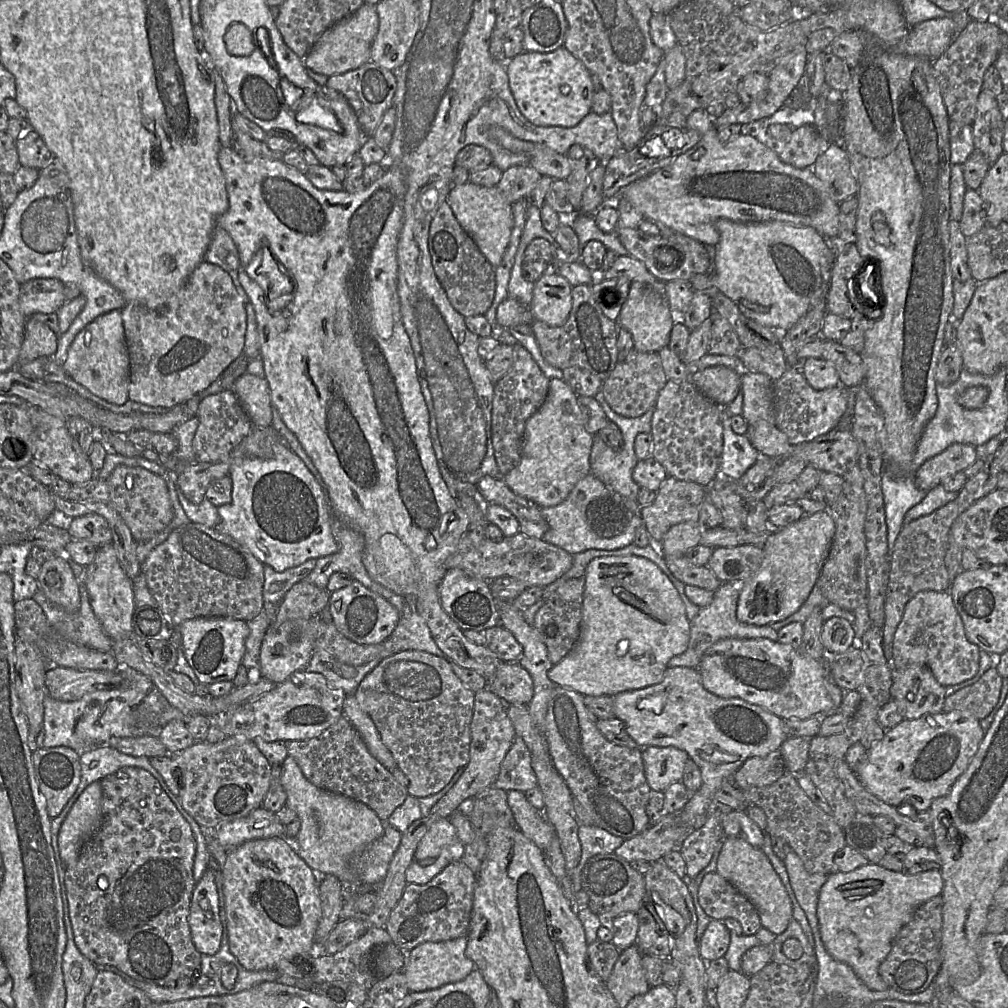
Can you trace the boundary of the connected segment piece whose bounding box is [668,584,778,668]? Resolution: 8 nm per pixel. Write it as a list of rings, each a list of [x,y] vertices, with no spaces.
[[[730,584],[721,585],[715,592],[710,605],[700,608],[698,615],[691,621],[690,639],[686,651],[678,656],[671,658],[668,667],[688,667],[698,668],[705,652],[717,641],[729,638],[737,639],[757,639],[767,638],[771,641],[777,641],[778,631],[772,629],[769,625],[756,626],[745,624],[738,621],[736,610],[740,591],[733,588]]]

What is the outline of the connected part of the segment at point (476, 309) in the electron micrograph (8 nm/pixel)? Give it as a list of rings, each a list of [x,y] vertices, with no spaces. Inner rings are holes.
[[[448,200],[441,204],[431,222],[428,246],[436,276],[454,309],[465,318],[484,315],[495,296],[495,269],[459,224]]]

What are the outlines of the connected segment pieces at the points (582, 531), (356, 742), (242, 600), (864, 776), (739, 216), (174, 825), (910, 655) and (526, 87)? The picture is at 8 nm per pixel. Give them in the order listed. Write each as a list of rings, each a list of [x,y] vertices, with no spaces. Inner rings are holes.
[[[600,390],[594,398],[601,405],[608,421],[615,423],[620,429],[623,437],[623,447],[620,451],[614,451],[608,447],[598,435],[595,435],[590,454],[591,473],[576,483],[563,502],[553,507],[541,508],[541,513],[549,525],[542,540],[562,548],[571,555],[590,549],[616,550],[629,546],[634,541],[637,528],[644,525],[640,514],[642,506],[640,506],[637,501],[640,487],[632,478],[633,469],[639,461],[634,451],[634,440],[639,433],[651,432],[655,405],[640,417],[627,418],[617,414],[611,409],[602,390]],[[614,491],[622,496],[626,508],[633,516],[621,534],[613,538],[602,538],[598,536],[588,524],[586,509],[593,500],[600,497],[609,497],[609,493]]]
[[[344,715],[319,735],[306,740],[286,741],[286,746],[288,755],[295,759],[311,783],[366,804],[384,822],[408,796],[407,787],[401,785],[391,771],[371,755]]]
[[[188,522],[175,528],[141,564],[140,574],[159,609],[178,626],[195,618],[226,617],[250,621],[263,609],[264,565],[248,549],[215,528]]]
[[[963,710],[903,719],[867,750],[857,776],[870,793],[889,805],[928,811],[932,802],[946,795],[965,772],[985,734],[980,720]]]
[[[706,109],[694,111],[687,118],[686,128],[696,130],[701,135],[693,148],[676,157],[668,166],[619,190],[618,197],[628,201],[644,219],[661,223],[703,245],[715,247],[720,241],[720,234],[714,223],[720,218],[743,223],[780,221],[810,226],[826,240],[838,240],[840,204],[831,198],[827,187],[812,168],[798,169],[784,163],[776,151],[749,134],[740,134],[733,140],[721,142],[718,139],[718,128]]]
[[[132,766],[122,767],[101,779],[100,784],[102,800],[99,826],[96,832],[82,844],[73,866],[64,868],[64,883],[74,942],[79,951],[95,966],[114,967],[139,982],[165,987],[190,982],[197,976],[201,966],[201,953],[194,946],[188,925],[192,893],[196,884],[193,875],[196,843],[191,827],[163,791],[159,782],[145,769]]]
[[[920,591],[906,605],[892,644],[892,670],[924,665],[944,687],[974,677],[980,648],[968,641],[961,616],[949,591]]]
[[[564,46],[548,53],[522,52],[506,61],[509,87],[522,115],[536,126],[576,126],[591,110],[597,83],[582,61]]]

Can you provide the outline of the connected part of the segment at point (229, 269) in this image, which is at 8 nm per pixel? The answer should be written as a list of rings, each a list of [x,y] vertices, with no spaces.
[[[218,226],[214,228],[210,244],[204,255],[204,261],[217,265],[226,271],[243,302],[249,302],[249,297],[238,278],[240,261],[237,247],[224,229]]]

